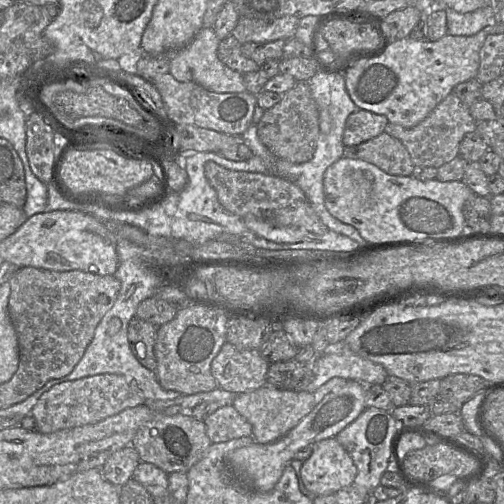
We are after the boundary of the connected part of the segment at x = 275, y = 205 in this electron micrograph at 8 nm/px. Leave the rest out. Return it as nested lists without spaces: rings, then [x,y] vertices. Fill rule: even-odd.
[[[213,161],[205,164],[205,176],[215,189],[220,204],[243,219],[254,216],[275,227],[296,226],[317,235],[328,230],[305,193],[289,179],[275,174],[230,170]]]

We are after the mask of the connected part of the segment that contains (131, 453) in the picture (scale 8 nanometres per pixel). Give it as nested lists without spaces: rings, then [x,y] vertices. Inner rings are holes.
[[[127,446],[113,453],[101,467],[101,472],[108,482],[120,488],[132,478],[139,463],[137,451]]]

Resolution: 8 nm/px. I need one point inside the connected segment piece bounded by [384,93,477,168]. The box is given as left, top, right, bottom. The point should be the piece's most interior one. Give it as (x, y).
(434, 141)

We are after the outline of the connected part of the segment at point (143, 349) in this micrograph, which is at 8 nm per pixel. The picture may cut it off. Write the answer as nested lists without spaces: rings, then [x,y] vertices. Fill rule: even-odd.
[[[138,317],[130,320],[127,327],[127,339],[136,359],[147,369],[156,370],[154,344],[158,327]]]

